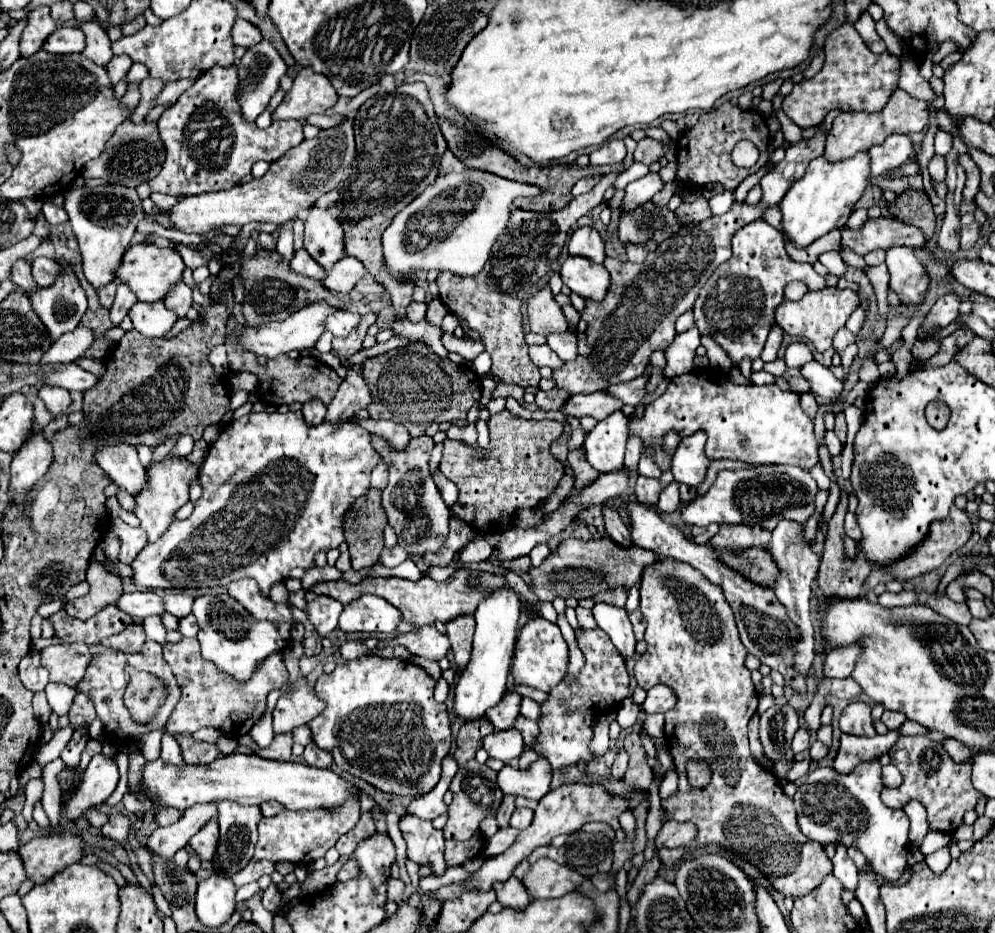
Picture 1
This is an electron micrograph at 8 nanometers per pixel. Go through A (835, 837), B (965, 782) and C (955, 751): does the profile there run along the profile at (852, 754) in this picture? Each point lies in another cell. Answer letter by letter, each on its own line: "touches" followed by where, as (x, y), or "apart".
A: touches (854, 766)
B: touches (893, 745)
C: apart

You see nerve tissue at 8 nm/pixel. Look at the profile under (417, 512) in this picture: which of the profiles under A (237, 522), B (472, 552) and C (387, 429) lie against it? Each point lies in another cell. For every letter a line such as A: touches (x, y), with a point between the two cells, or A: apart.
A: touches (376, 448)
B: apart
C: touches (391, 446)

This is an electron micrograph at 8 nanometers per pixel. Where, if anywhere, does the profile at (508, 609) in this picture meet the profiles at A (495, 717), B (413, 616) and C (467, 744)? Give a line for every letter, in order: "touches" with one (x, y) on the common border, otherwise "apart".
A: touches (496, 704)
B: touches (488, 597)
C: touches (474, 722)

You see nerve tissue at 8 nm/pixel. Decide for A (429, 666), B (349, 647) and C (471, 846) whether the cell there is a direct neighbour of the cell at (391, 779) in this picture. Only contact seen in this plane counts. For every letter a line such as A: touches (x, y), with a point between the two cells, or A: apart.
A: touches (424, 670)
B: touches (358, 657)
C: apart

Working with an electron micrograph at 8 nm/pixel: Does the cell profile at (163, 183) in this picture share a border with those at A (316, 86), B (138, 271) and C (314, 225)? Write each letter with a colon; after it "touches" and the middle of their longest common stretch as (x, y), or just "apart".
A: touches (287, 119)
B: apart
C: apart

